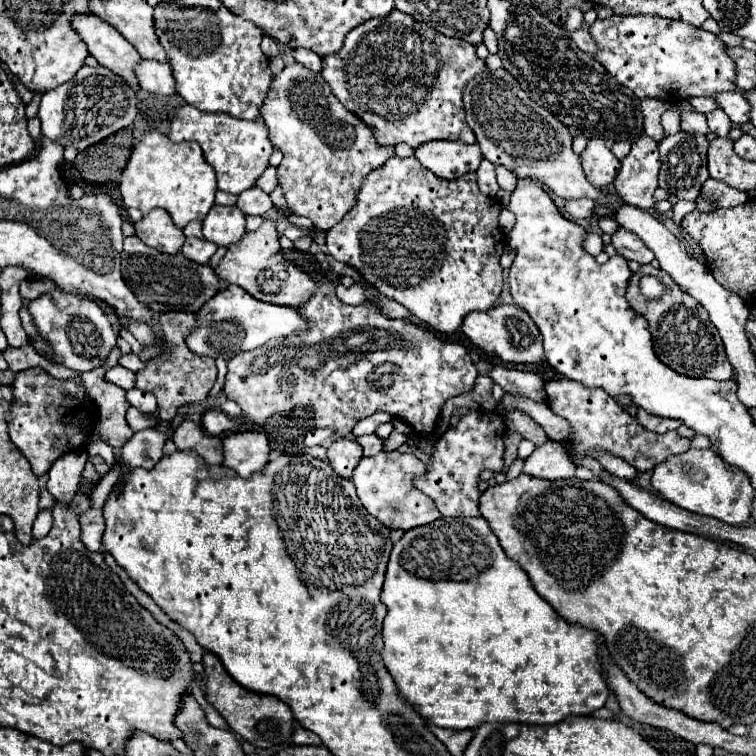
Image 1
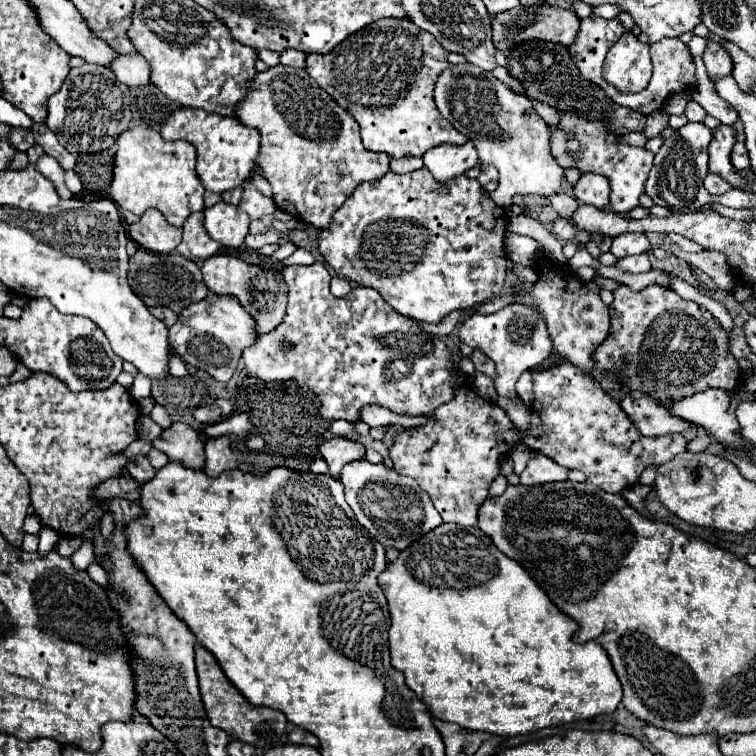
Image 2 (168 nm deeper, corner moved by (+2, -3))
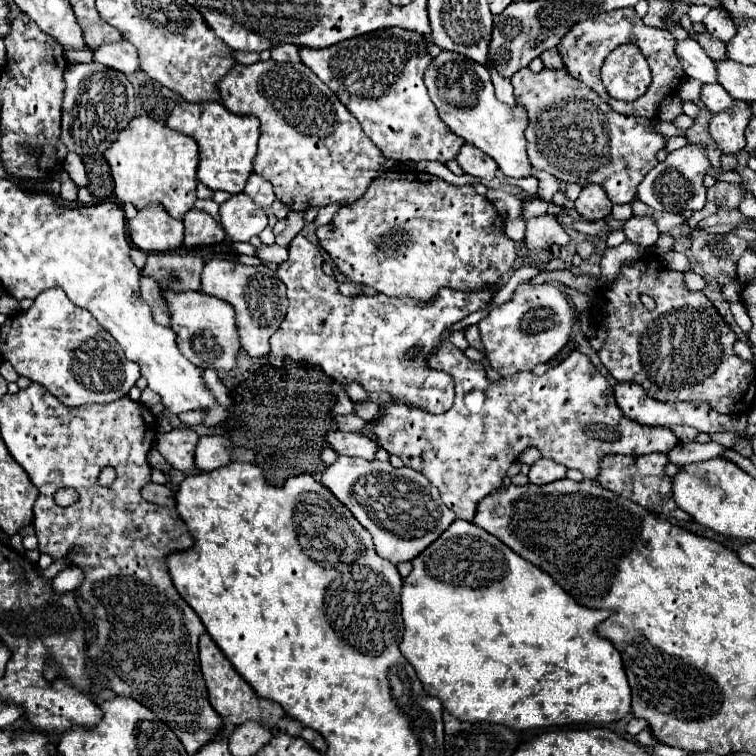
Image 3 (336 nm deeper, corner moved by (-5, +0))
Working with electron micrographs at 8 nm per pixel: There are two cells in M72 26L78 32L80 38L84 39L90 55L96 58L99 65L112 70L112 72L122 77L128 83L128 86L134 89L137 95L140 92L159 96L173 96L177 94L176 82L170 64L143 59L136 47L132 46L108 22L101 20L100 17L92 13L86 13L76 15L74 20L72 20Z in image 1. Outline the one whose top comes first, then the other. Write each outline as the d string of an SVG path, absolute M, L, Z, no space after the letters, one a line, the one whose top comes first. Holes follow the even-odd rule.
M92 13L76 15L72 26L80 38L86 42L91 56L99 65L112 70L122 77L138 95L141 88L136 78L135 68L143 56L116 28Z
M142 59L135 68L142 93L152 93L159 96L177 94L176 82L169 63Z

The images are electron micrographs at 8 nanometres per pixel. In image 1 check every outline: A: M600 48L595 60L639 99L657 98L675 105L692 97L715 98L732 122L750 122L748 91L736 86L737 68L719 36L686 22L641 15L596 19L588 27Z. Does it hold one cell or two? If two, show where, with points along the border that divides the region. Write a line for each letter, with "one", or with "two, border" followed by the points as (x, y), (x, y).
A: two, border (746, 97), (740, 92), (721, 92), (715, 98)

